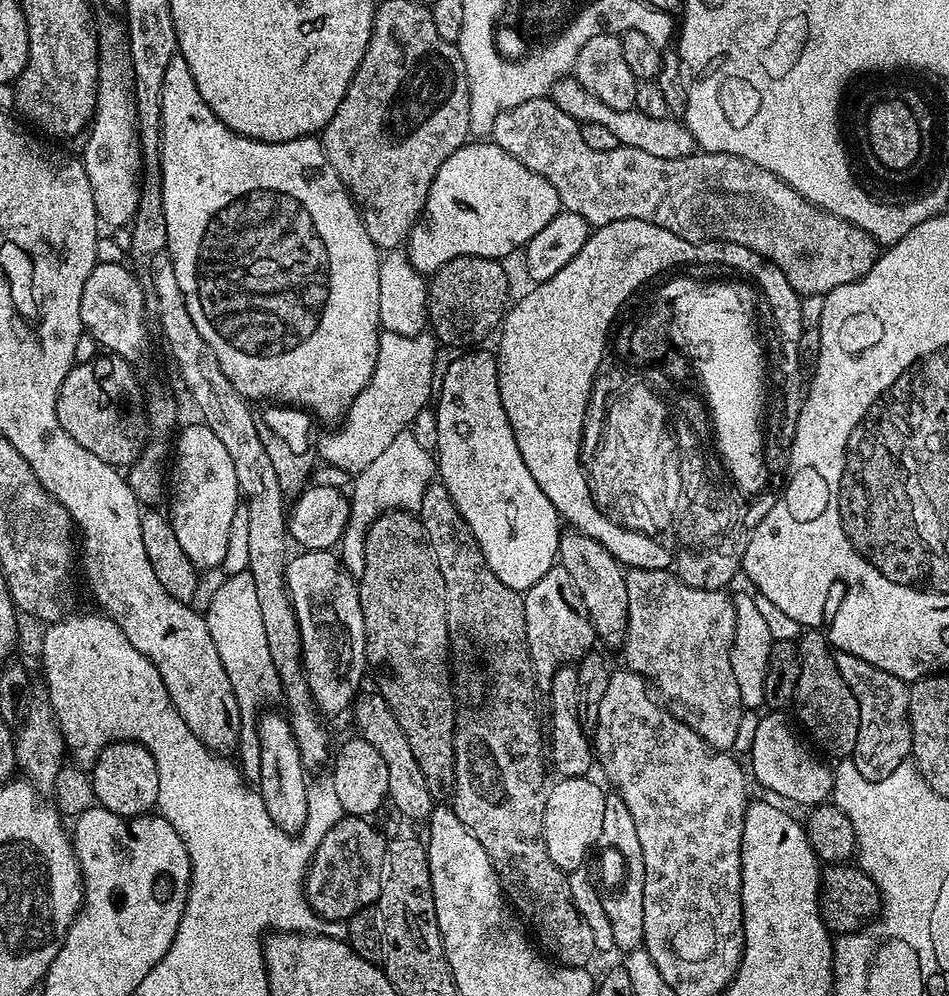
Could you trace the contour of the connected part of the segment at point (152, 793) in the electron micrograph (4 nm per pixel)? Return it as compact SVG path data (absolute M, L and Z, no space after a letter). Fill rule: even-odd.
M133 740L107 744L90 769L95 803L114 814L131 818L147 816L156 808L158 798L158 766L146 746Z

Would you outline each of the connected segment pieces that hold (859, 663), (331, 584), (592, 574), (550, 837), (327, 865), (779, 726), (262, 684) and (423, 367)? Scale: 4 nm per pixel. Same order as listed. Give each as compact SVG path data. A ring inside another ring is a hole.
M849 652L835 653L836 665L852 693L856 695L860 721L858 722L858 742L854 746L850 759L858 766L858 774L867 780L881 780L886 774L894 774L904 760L909 759L912 751L912 731L910 730L910 694L905 681L870 666L862 658Z
M312 550L307 553L308 557L305 560L296 560L296 558L289 559L288 569L284 571L284 585L288 588L288 593L292 599L292 609L298 618L298 630L300 631L300 654L304 658L304 673L308 679L310 686L310 694L312 700L316 704L317 709L325 717L332 716L335 712L347 713L353 707L354 701L358 695L360 683L364 680L364 672L366 676L366 669L368 668L368 659L364 653L364 623L362 622L362 602L360 601L360 585L358 580L351 576L341 563L341 557L332 550Z
M564 530L560 534L560 555L558 563L564 567L566 574L574 582L574 590L582 598L582 606L586 606L586 614L592 619L592 629L596 632L597 641L608 648L619 649L628 633L628 603L626 602L626 569L618 563L614 554L602 546L602 542L594 542L590 534L582 534L575 530Z
M580 776L561 777L545 793L543 838L546 850L550 860L568 874L585 865L588 850L597 845L602 832L606 792L591 780Z
M344 814L338 823L326 830L326 838L318 842L318 850L312 856L308 875L304 877L304 894L313 912L325 922L346 922L354 913L363 908L373 907L380 898L380 883L384 869L384 855L388 840L379 827L372 825L371 819L363 816Z
M772 710L767 714L769 716L766 716L766 714L760 716L760 721L754 733L750 751L750 759L752 758L751 779L755 783L757 780L766 791L781 796L781 798L776 797L781 801L789 800L792 804L808 804L807 806L825 803L832 794L833 769L827 768L819 760L821 757L807 743L804 745L796 737L797 729L791 719L788 721L784 717L787 715L783 711ZM791 723L794 729L792 729Z
M247 571L224 576L221 581L208 604L206 619L210 638L214 638L214 646L218 646L218 656L238 702L240 716L236 758L239 758L245 776L256 784L261 778L261 756L258 752L248 752L248 746L258 745L258 715L265 707L264 703L274 694L281 693L282 685L266 643L266 629L262 627L262 610L258 610L258 590L254 590L254 578Z
M381 331L374 374L348 407L340 430L326 433L321 440L319 437L319 459L337 464L344 472L357 474L380 457L398 434L409 431L418 412L429 407L434 396L432 375L436 372L436 348L438 341L431 334L407 336Z

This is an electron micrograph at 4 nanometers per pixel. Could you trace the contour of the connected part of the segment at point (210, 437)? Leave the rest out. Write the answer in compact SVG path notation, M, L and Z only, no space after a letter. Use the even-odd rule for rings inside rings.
M203 422L190 424L181 430L176 448L174 444L173 462L174 466L170 468L168 517L176 538L196 569L217 569L225 560L231 523L240 507L234 462L214 430Z

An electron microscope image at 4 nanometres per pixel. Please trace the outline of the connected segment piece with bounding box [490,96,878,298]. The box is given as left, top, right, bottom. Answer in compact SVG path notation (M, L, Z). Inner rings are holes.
M539 96L530 102L522 102L522 106L514 106L510 110L500 112L498 118L494 118L490 136L495 144L502 146L502 150L506 150L506 154L518 158L518 162L522 162L522 166L534 170L534 174L542 174L542 178L546 178L546 182L550 182L550 186L554 186L554 190L558 190L561 209L574 214L582 214L582 218L586 218L588 225L599 226L615 220L641 220L650 222L654 226L662 226L662 230L670 230L670 234L678 234L678 238L682 238L686 242L701 244L707 240L721 240L722 242L734 242L738 246L746 246L746 250L754 250L759 256L765 256L766 259L776 264L778 270L782 270L782 274L786 274L786 282L790 282L790 286L794 286L794 290L804 298L809 298L808 296L820 298L838 286L861 280L876 262L878 245L876 239L869 232L846 222L832 212L822 210L816 204L811 204L785 180L778 179L770 170L762 170L762 166L758 166L738 154L726 154L719 150L697 150L694 155L686 158L658 158L655 154L646 154L646 150L634 150L623 146L614 150L590 150L590 146L586 146L586 142L582 142L580 125L580 121L570 118L570 114L566 114L566 110L558 107L552 99Z

